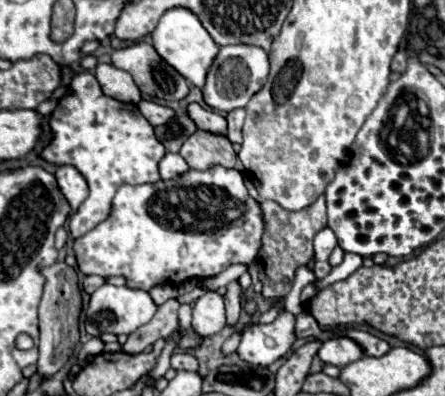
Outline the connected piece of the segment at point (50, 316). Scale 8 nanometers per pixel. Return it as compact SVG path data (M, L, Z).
M57 262L45 270L45 290L39 304L39 328L41 328L41 342L39 342L39 360L37 360L37 374L41 378L51 378L57 374L69 358L73 356L73 348L79 342L77 320L81 312L81 292L77 286L77 270Z

